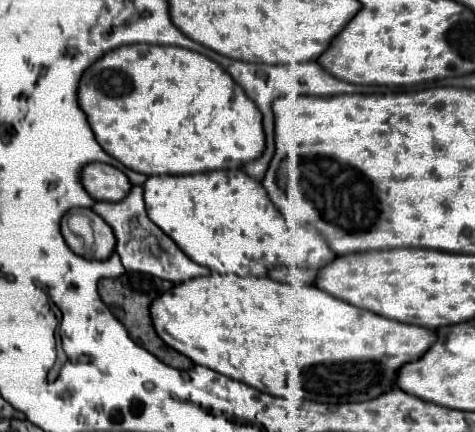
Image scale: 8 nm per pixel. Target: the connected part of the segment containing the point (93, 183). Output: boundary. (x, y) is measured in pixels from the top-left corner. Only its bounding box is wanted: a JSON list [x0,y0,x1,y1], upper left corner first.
[83,163,131,201]

